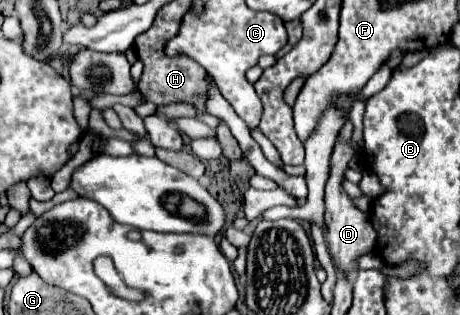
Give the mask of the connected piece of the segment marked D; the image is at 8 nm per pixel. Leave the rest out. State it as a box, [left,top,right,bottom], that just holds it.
[324,120,376,278]

